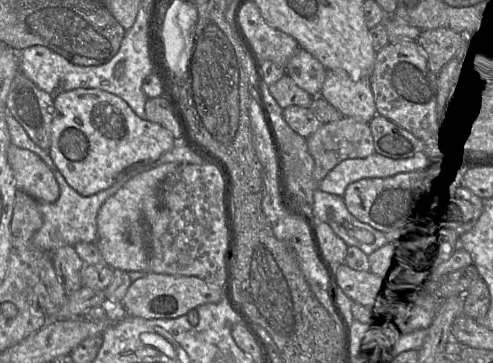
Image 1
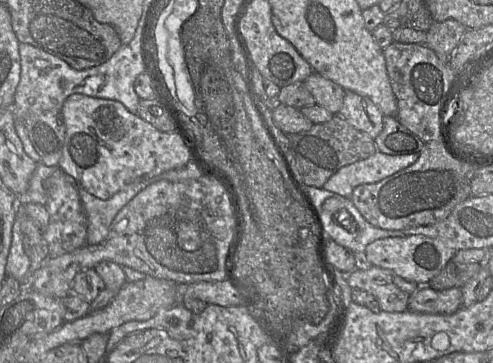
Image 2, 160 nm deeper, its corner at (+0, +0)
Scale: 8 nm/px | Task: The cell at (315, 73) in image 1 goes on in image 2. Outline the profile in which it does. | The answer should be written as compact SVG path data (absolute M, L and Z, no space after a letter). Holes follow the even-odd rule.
M313 72L307 77L304 80L304 84L313 95L316 104L324 107L334 115L339 114L345 89L317 72Z

